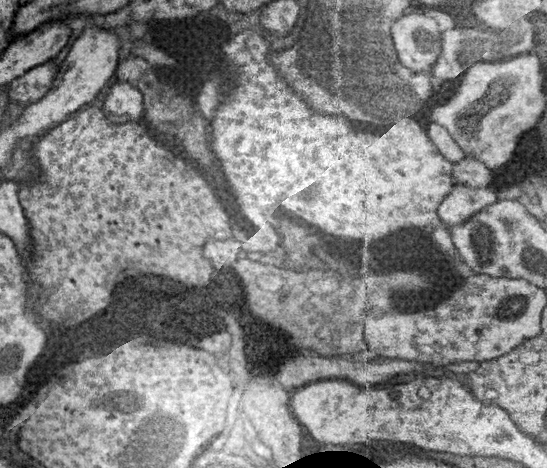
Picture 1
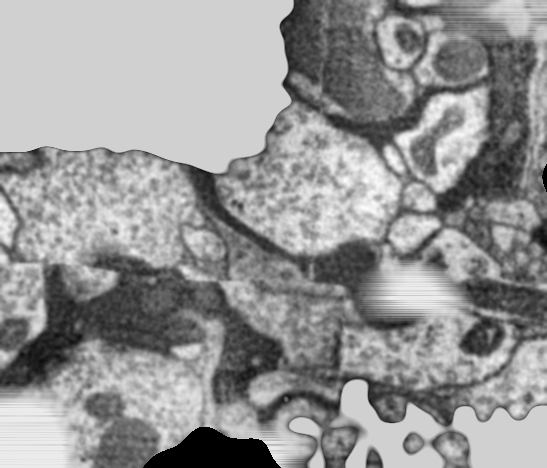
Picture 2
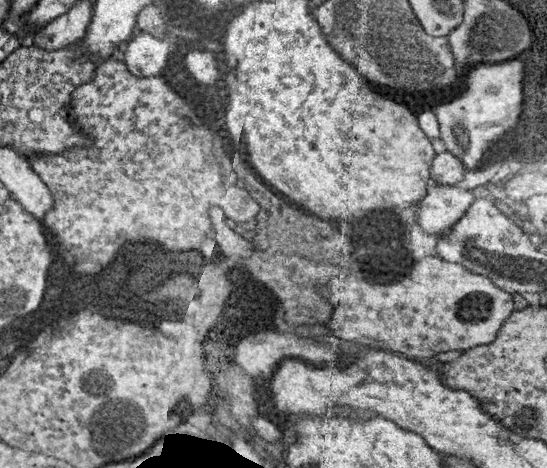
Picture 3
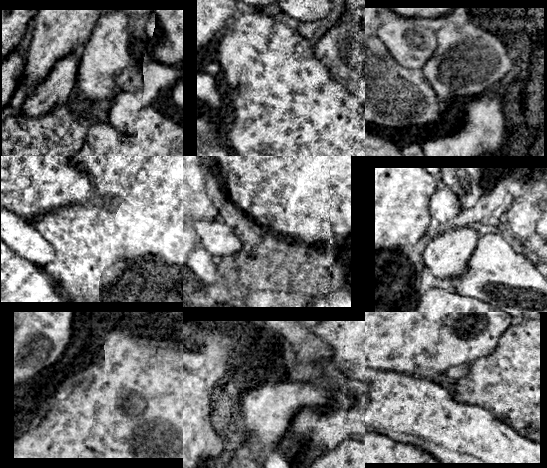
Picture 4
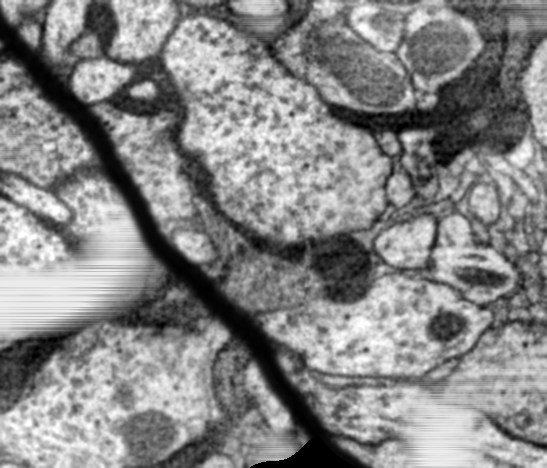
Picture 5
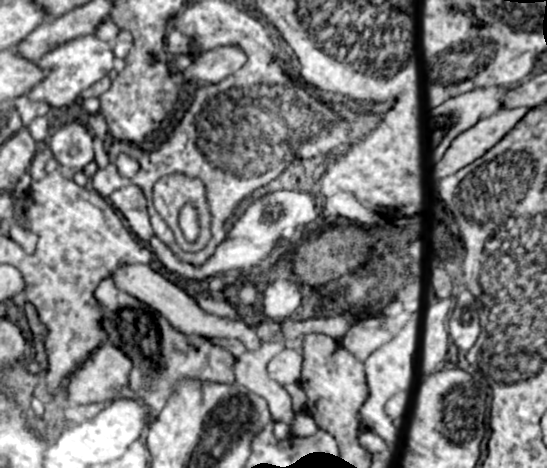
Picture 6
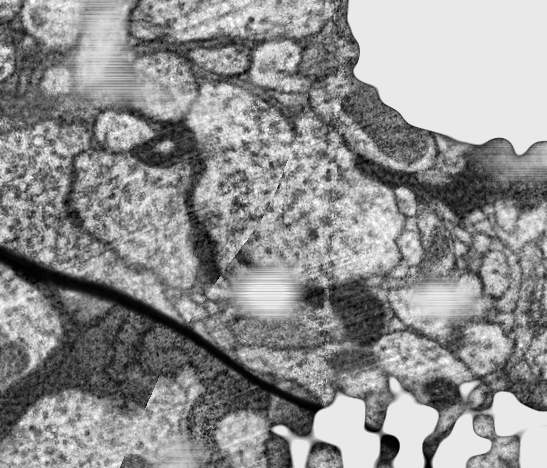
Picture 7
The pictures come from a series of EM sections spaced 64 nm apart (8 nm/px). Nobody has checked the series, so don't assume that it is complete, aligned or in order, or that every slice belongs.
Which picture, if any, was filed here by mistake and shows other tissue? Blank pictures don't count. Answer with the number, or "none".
6

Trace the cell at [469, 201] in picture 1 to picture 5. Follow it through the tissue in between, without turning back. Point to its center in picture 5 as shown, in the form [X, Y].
[408, 246]

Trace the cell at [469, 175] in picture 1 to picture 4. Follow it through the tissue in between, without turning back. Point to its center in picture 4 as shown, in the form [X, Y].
[444, 205]

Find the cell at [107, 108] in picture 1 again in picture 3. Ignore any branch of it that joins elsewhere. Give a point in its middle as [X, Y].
[145, 56]

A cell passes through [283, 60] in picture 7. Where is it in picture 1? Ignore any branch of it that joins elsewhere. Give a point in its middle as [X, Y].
[279, 18]

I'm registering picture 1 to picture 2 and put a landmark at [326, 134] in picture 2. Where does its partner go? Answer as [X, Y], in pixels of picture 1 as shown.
[345, 138]

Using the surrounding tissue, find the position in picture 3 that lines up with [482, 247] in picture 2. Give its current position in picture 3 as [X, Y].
[515, 217]

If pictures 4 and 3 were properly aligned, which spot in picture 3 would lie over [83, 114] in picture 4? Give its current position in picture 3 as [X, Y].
[99, 47]

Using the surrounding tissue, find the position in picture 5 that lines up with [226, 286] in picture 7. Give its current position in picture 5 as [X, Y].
[207, 247]

